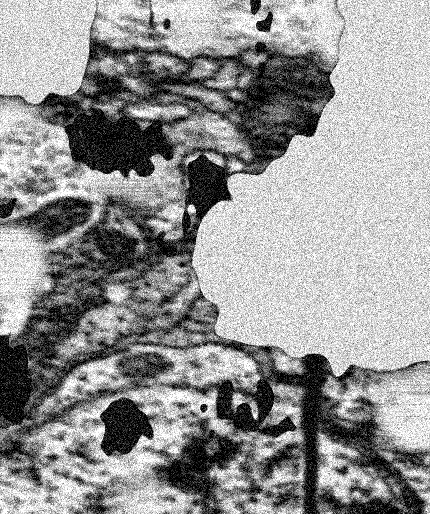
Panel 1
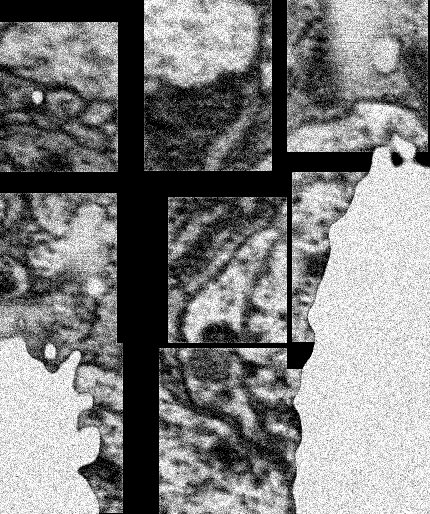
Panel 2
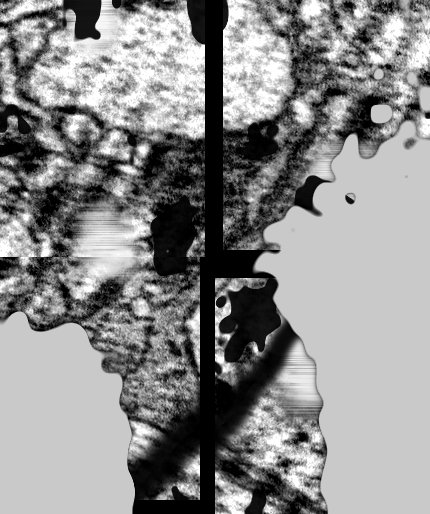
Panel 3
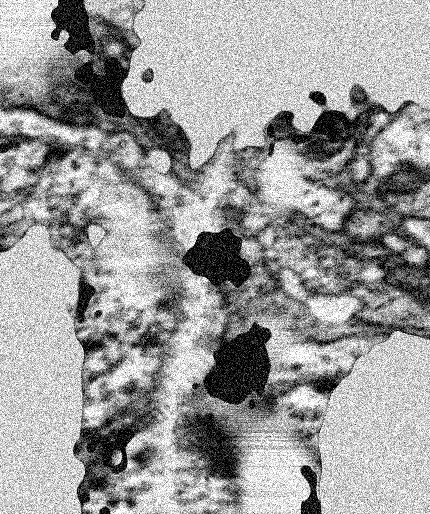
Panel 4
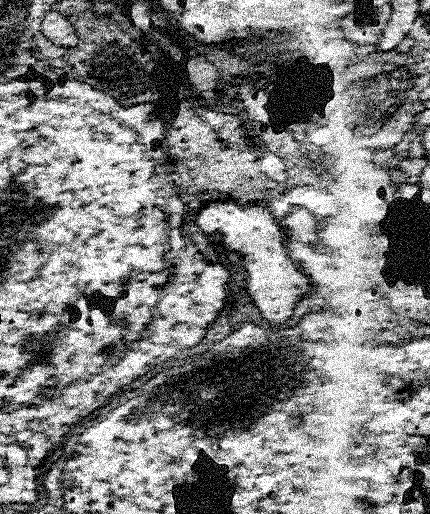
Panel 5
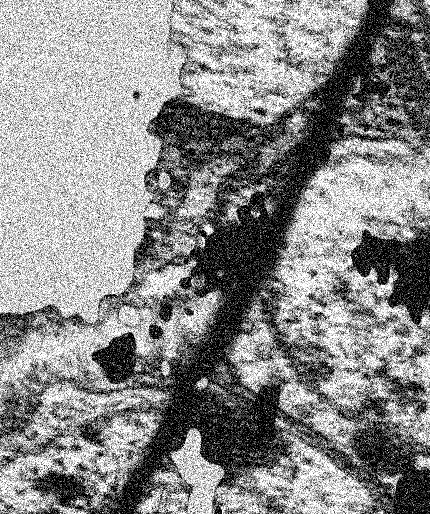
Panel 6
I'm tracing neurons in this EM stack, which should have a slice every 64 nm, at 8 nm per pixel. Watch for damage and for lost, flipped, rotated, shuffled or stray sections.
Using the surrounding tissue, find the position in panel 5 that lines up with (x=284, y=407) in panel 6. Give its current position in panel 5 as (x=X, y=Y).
(x=153, y=366)

